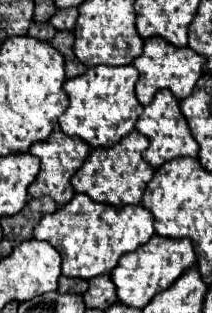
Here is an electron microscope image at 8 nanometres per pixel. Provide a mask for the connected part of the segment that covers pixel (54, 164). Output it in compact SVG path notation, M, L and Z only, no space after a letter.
M57 129L55 133L51 133L51 137L49 137L47 141L41 141L41 143L33 145L33 147L29 149L29 153L35 155L35 157L39 157L39 161L41 161L41 171L39 171L37 179L31 183L29 195L31 195L31 197L49 195L49 197L53 197L53 201L57 201L59 205L69 203L69 201L73 199L73 195L75 195L75 191L73 191L73 187L71 187L71 177L73 177L73 173L85 163L85 159L89 157L89 151L91 151L91 147L89 147L85 141L81 141L81 139L77 139L77 137L67 137L67 135L61 133L59 129Z

